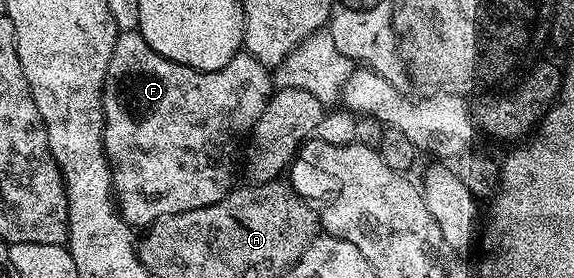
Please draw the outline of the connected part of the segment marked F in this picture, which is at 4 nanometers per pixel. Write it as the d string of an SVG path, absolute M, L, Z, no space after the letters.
M124 30L119 33L112 56L108 60L108 72L106 80L102 84L102 143L106 149L106 159L110 165L110 180L112 183L113 200L117 205L118 213L131 228L145 228L158 218L169 214L188 212L192 208L204 208L208 204L216 204L216 200L224 200L224 196L235 189L234 182L234 157L239 157L238 141L245 139L254 129L254 125L261 118L265 106L270 100L272 93L272 74L267 66L260 64L251 54L239 52L228 60L224 68L216 72L204 72L196 68L188 68L184 64L176 64L160 52L156 52L144 40L144 36L137 30Z

